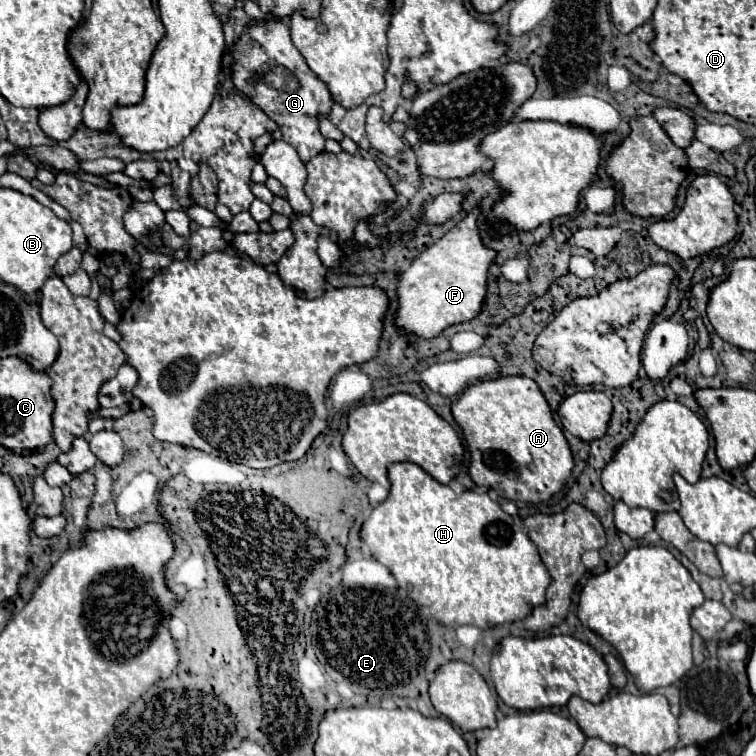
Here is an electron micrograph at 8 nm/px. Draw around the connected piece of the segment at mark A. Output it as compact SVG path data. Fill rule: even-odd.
M504 376L504 378L474 382L452 404L452 416L456 424L462 428L464 440L470 450L470 466L468 466L470 478L478 486L492 488L508 500L514 502L522 500L534 504L544 502L564 486L574 468L570 446L562 430L556 426L550 406L542 396L538 384L528 376Z

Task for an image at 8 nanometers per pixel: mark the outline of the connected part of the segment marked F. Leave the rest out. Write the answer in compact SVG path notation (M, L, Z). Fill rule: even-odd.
M478 210L470 212L436 244L418 254L406 272L398 274L398 308L394 318L394 326L398 330L420 338L436 338L444 328L478 316L486 296L488 266L496 256L494 250L480 242L478 216Z

